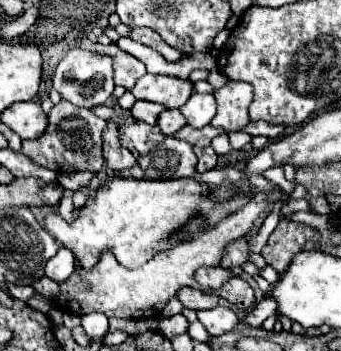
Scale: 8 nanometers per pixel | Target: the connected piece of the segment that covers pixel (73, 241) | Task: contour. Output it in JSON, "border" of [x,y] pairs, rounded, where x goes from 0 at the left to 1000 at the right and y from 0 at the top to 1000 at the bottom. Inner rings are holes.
{"border":[[[326,504],[290,527],[279,556],[243,590],[214,595],[208,630],[173,601],[144,601],[132,613],[132,658],[161,675],[173,698],[202,704],[249,766],[284,755],[296,721],[314,715],[331,721],[355,755],[419,755],[449,721],[525,681],[531,641],[543,641],[566,607],[589,607],[607,641],[625,641],[730,573],[724,556],[689,556],[677,573],[636,584],[613,567],[613,544],[613,527],[584,521],[566,504],[496,516]]]}

